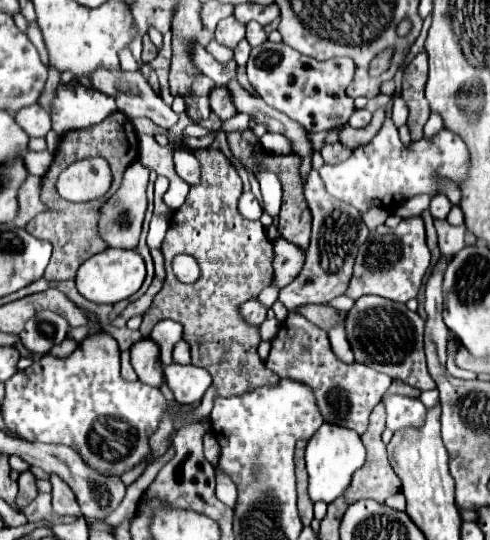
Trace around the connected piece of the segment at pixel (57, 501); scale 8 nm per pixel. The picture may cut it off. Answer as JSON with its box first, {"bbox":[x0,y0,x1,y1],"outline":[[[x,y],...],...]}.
{"bbox":[50,474,80,518],"outline":[[[52,474],[50,482],[52,482],[52,506],[54,506],[54,512],[78,518],[80,510],[78,510],[78,502],[76,502],[70,486],[58,474]]]}

